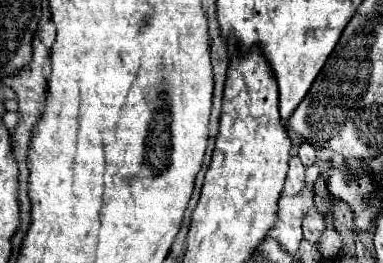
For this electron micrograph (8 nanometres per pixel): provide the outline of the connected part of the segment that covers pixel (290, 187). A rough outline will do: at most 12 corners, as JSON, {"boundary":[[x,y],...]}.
{"boundary":[[289,159],[283,195],[297,195],[305,187],[305,167]]}

